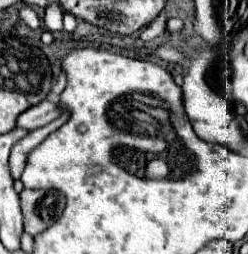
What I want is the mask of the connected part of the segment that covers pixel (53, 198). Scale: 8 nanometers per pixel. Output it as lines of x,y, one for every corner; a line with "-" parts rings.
34,191
20,193
20,207
24,215
24,231
38,235
58,221
64,211
64,195
60,191

